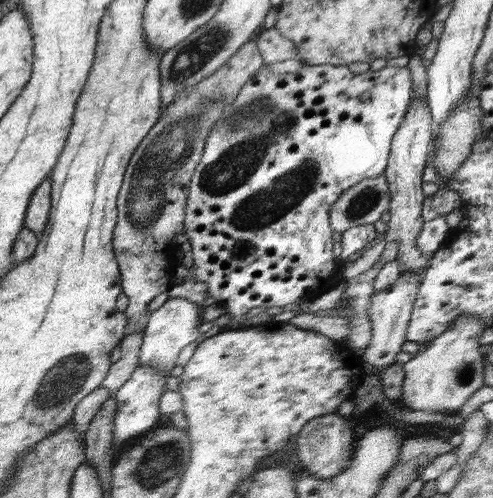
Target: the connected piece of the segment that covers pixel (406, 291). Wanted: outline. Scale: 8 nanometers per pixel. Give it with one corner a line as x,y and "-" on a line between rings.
408,271
401,274
400,278
390,288
374,292
370,297
367,311
371,320
371,340
361,358
364,362
378,368
378,374
374,375
379,379
379,370
381,368
386,368
397,362
396,354
400,353
402,344
406,342
408,337
408,320
412,320
413,307
415,306
420,288
420,276
416,276
416,274

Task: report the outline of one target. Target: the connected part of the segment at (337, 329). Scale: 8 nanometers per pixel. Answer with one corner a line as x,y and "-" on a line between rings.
298,313
287,321
292,325
316,331
326,335
331,340
342,342
350,333
350,322
347,317
342,316
316,316
313,313

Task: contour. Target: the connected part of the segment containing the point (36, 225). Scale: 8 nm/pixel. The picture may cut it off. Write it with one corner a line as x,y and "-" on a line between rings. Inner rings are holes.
50,178
41,182
41,186
33,192
30,199
29,210
26,212
25,225
30,231
42,234
46,224
49,223
50,212
52,210
52,180

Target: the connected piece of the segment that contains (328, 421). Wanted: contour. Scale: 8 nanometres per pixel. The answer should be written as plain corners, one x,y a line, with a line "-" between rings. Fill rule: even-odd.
330,413
309,420
298,433
295,443
300,462
310,474
321,479
329,479
339,475
349,464
352,456
352,420
344,418
340,413

